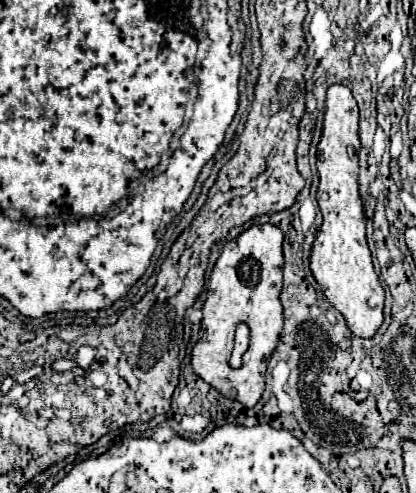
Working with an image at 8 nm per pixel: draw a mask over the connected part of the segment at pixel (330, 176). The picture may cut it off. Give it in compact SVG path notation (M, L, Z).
M346 85L328 87L324 129L318 143L318 205L324 217L310 255L310 269L324 297L344 315L356 337L370 339L384 321L384 287L366 245L364 209L358 195L359 108Z

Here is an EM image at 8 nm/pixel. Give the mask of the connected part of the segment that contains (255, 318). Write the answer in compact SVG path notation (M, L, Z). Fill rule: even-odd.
M252 225L250 229L242 231L238 237L230 239L210 275L210 285L208 285L208 297L204 301L204 319L202 319L202 329L200 329L200 339L192 349L192 367L194 373L204 379L208 385L212 385L216 391L220 391L228 399L236 399L246 407L254 407L258 399L262 397L264 391L264 375L268 361L278 345L284 315L282 315L282 305L280 305L280 291L282 291L282 267L284 267L284 255L282 255L282 241L284 233L276 225ZM238 323L246 323L250 329L250 345L248 351L244 353L244 363L240 369L232 369L230 365L218 365L218 361L228 361L230 351L232 351L232 339L234 339L234 327Z

